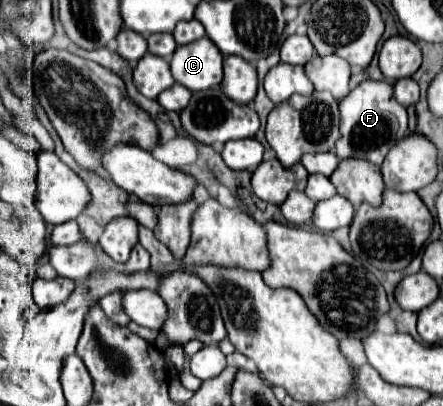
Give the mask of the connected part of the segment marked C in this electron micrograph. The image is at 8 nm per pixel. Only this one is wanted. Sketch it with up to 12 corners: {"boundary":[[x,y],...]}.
{"boundary":[[207,37],[179,45],[171,73],[189,91],[217,87],[223,55]]}

